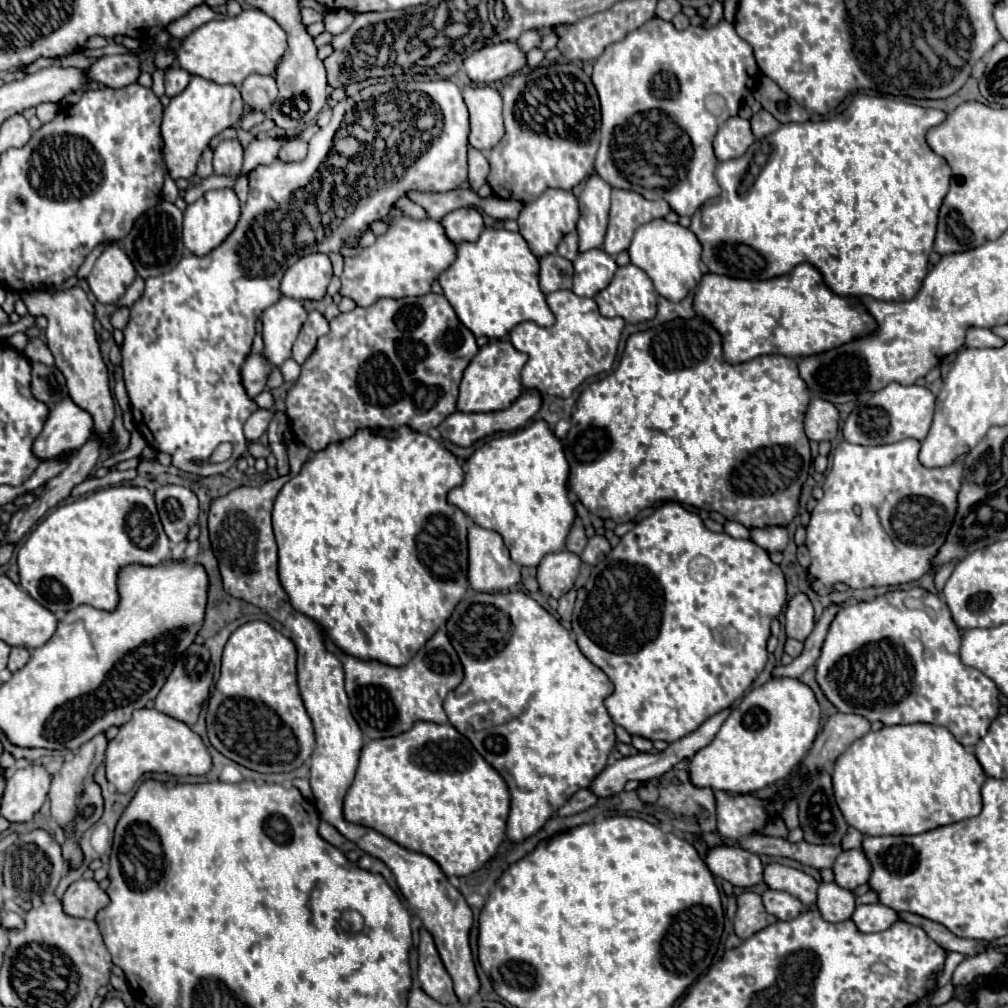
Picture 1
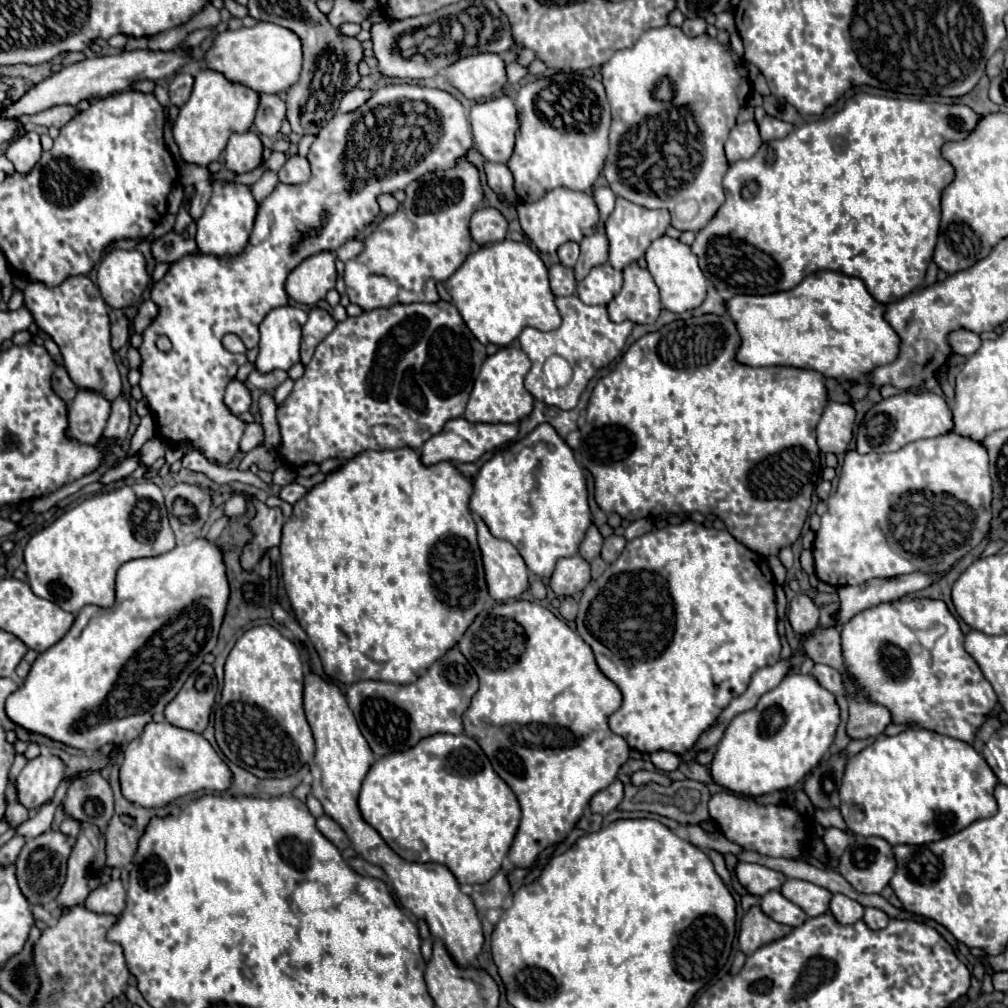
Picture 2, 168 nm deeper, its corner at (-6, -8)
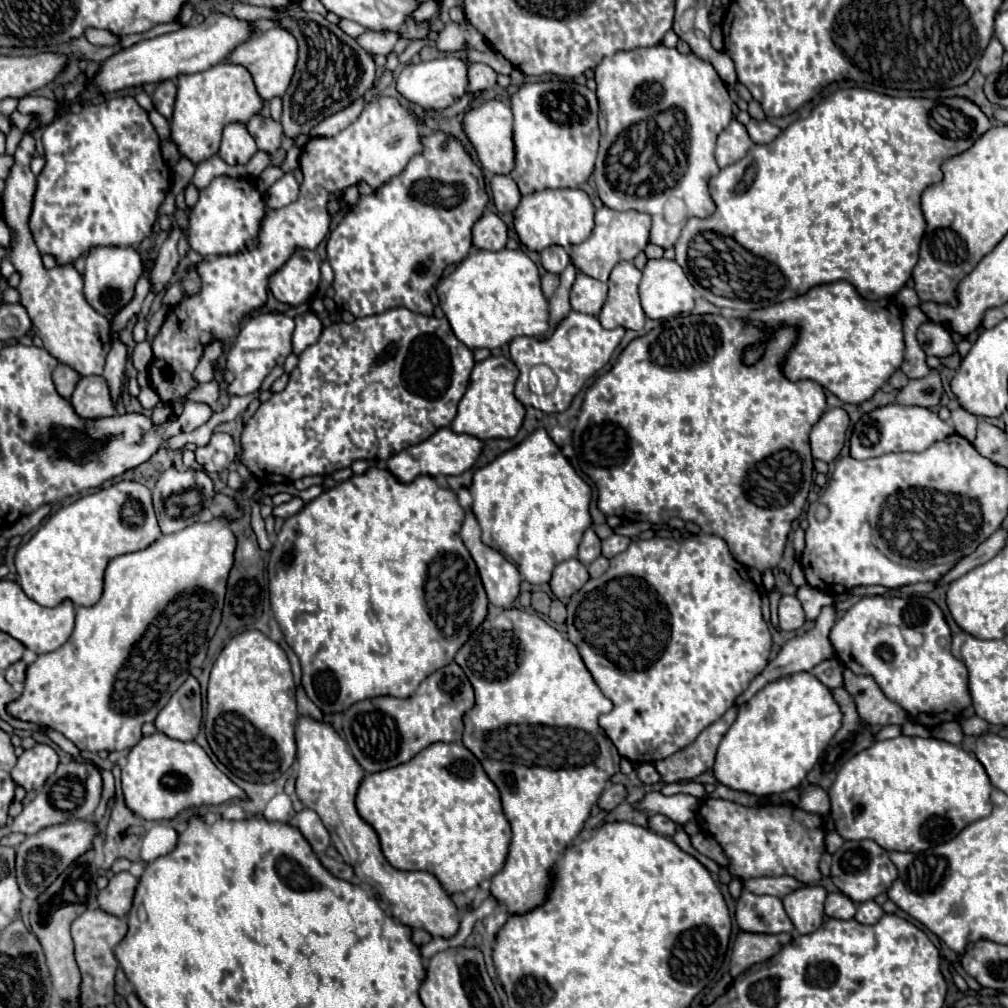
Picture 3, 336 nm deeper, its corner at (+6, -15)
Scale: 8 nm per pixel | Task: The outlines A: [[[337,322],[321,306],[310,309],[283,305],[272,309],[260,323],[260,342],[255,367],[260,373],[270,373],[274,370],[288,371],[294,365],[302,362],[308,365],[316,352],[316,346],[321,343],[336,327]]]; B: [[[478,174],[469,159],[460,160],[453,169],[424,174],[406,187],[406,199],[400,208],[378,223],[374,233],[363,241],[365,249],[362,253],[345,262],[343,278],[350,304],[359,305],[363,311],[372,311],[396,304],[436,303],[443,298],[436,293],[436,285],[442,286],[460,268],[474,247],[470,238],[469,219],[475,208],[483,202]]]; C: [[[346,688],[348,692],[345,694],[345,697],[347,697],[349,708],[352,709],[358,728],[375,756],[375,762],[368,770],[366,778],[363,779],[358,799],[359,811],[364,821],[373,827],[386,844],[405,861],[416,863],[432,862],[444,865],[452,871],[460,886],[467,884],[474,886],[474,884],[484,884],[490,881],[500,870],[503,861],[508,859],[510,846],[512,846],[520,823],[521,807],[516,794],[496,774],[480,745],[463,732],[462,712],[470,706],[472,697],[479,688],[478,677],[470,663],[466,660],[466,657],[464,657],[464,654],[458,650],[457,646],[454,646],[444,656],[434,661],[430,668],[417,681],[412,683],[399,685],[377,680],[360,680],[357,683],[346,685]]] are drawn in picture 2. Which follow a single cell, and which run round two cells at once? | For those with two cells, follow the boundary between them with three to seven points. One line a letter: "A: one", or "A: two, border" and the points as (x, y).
A: two, border (308, 309), (306, 320), (301, 329), (299, 343), (301, 361)
B: one
C: two, border (462, 732), (436, 732), (433, 735), (425, 736), (403, 751), (390, 752), (375, 758)

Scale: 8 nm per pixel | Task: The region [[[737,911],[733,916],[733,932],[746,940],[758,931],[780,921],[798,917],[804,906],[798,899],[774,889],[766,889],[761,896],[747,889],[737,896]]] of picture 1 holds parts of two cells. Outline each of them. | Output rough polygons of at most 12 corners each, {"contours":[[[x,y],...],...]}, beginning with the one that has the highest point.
{"contours":[[[769,888],[761,894],[767,913],[780,921],[804,910],[798,899]],[[740,893],[732,919],[742,940],[779,920],[767,913],[761,896]]]}

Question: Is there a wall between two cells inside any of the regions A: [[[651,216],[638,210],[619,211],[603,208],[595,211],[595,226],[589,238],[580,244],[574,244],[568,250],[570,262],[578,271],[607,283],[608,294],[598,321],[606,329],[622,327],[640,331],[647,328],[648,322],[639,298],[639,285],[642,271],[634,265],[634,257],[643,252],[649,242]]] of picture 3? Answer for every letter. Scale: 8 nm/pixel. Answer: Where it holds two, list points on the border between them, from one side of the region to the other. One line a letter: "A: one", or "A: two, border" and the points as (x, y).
A: two, border (632, 261), (622, 259), (617, 262), (611, 269), (606, 280), (607, 282)

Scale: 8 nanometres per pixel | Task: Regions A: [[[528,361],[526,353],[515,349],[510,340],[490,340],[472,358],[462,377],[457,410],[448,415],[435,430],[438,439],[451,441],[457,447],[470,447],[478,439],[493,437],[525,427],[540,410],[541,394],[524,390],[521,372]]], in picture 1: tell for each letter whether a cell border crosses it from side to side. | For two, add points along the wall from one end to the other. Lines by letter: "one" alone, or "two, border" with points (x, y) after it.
A: two, border (524, 390), (506, 408), (489, 412), (457, 410)

